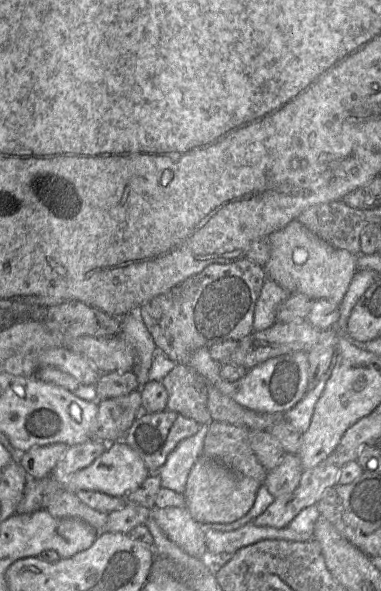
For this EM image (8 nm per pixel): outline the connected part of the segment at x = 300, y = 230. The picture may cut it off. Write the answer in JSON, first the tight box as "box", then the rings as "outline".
{"box":[265,219,358,304],"outline":[[[298,219],[269,235],[271,255],[265,265],[268,277],[291,293],[301,293],[312,300],[328,299],[340,304],[358,271],[358,255],[338,249],[308,230]]]}

